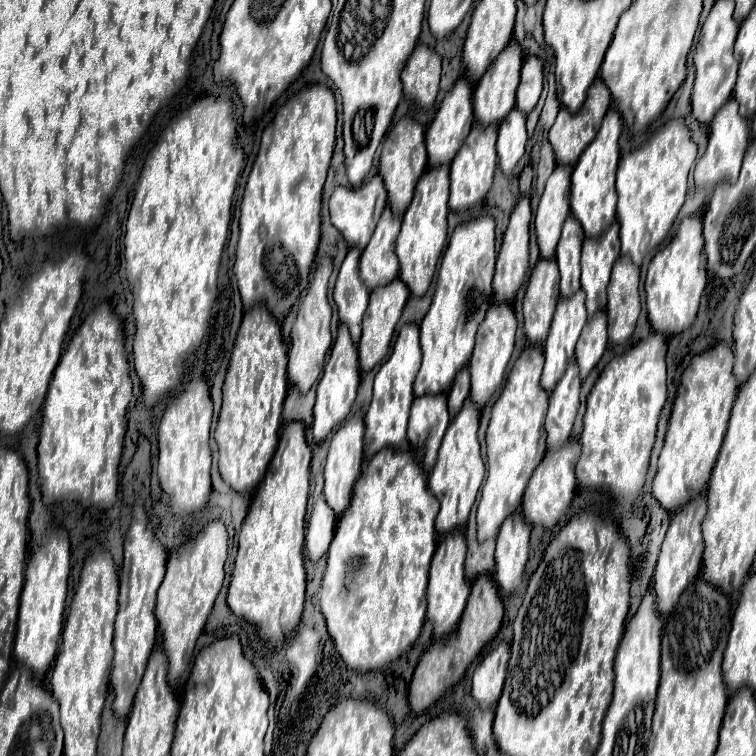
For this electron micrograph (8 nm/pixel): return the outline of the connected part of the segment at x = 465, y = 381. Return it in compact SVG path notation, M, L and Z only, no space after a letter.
M464 366L456 374L454 384L450 388L450 394L448 394L448 412L450 412L450 416L458 414L458 410L462 408L462 402L468 394L470 394L470 374L468 374L468 366Z

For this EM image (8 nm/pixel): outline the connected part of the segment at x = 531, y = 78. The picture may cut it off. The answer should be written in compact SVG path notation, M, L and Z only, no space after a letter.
M526 56L516 94L516 108L528 114L536 106L540 94L542 94L542 62L536 56Z

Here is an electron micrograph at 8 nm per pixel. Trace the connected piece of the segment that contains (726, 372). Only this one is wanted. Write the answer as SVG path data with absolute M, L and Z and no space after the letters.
M716 344L708 352L694 356L682 374L652 488L654 498L670 512L676 512L706 488L738 392L732 366L732 348L728 344Z

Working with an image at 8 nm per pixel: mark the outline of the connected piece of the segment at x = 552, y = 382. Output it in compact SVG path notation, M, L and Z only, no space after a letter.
M578 290L568 298L560 298L556 304L556 312L552 316L552 326L548 338L544 342L544 372L542 372L542 388L552 392L568 360L574 356L574 346L578 336L586 324L586 308L584 308L584 292Z

